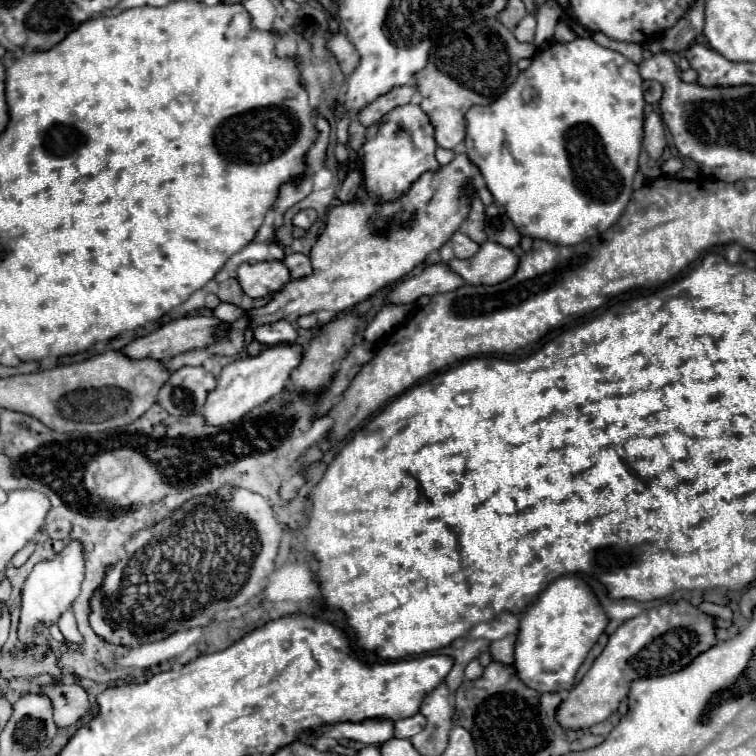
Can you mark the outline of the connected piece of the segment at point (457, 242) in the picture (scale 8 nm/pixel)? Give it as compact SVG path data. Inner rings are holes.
M455 232L451 236L451 246L453 246L453 252L455 252L455 258L471 258L477 254L479 250L479 244L473 242L465 232Z

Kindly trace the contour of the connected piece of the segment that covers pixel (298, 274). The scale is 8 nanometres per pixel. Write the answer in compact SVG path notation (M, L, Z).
M291 252L285 256L285 266L289 268L291 278L303 278L313 272L309 258L305 254L297 254L297 252Z

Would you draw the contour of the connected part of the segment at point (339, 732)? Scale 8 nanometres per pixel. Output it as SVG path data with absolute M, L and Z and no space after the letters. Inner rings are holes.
M367 720L361 724L341 722L335 726L325 726L323 736L335 738L335 740L349 738L361 744L383 744L387 738L393 736L393 722L387 722L387 720Z

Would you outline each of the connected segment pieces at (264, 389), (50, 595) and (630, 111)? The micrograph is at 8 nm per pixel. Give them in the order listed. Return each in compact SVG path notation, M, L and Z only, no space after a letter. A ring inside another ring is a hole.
M275 344L275 346L261 346L257 356L245 356L227 364L217 380L217 388L207 396L203 416L213 426L221 426L223 422L233 422L235 418L241 418L251 408L261 406L287 386L291 372L301 364L303 354L305 346L301 344Z
M71 540L65 548L51 560L43 560L35 564L31 574L23 586L23 604L21 604L21 622L19 622L19 640L25 644L33 644L37 630L51 626L59 620L61 612L67 610L81 590L81 582L85 578L85 558L83 558L83 542Z
M575 38L573 42L549 42L541 46L543 50L533 54L531 66L523 72L519 72L517 80L507 88L503 96L499 96L495 102L487 106L471 106L465 114L467 120L467 134L465 134L465 146L467 146L467 156L469 160L479 168L481 176L485 178L485 184L489 192L493 194L495 202L507 212L507 218L513 222L517 232L521 236L533 238L533 240L545 240L549 244L559 244L559 246L569 246L569 244L579 244L585 238L591 238L595 234L601 234L609 226L613 226L619 216L623 214L629 198L631 198L631 184L633 176L637 172L637 158L641 152L641 140L643 140L643 78L639 74L637 64L633 64L629 58L623 54L603 48L595 44L591 38Z

